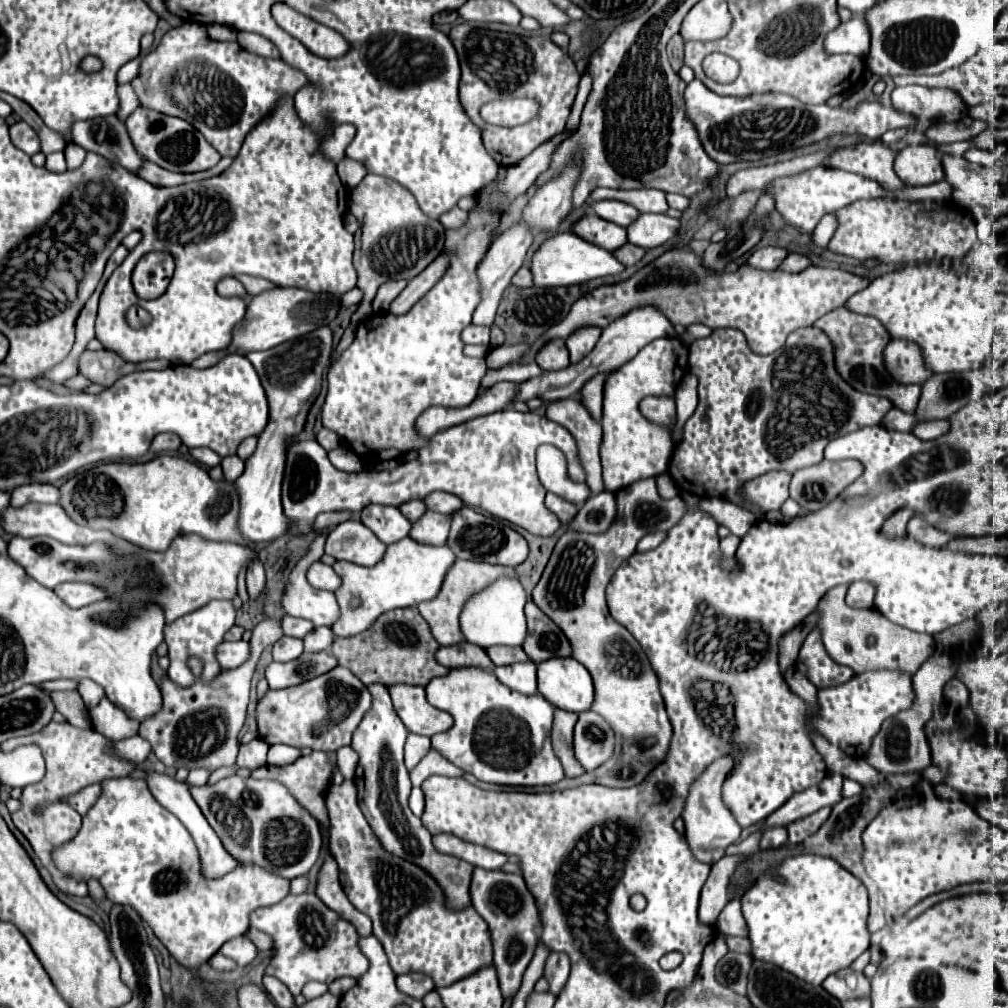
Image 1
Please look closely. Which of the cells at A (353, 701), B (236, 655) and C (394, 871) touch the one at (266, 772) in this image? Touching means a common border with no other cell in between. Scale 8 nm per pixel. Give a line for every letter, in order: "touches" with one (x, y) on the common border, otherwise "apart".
A: touches (320, 750)
B: apart
C: touches (328, 813)

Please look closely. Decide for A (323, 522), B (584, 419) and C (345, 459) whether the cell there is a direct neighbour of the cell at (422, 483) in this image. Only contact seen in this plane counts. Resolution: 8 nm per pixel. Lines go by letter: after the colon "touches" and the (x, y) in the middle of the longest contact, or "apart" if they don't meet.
A: touches (331, 511)
B: touches (574, 442)
C: touches (340, 469)

